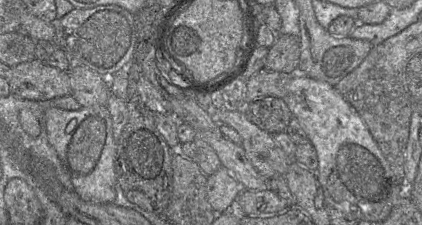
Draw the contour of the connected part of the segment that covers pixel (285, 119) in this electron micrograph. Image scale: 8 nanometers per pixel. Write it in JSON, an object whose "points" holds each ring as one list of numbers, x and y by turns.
{"points":[[260,97,244,107,247,118,269,134,286,132,293,115,282,98]]}

